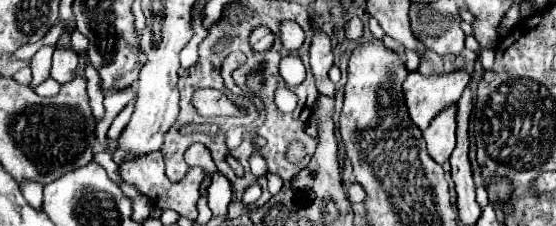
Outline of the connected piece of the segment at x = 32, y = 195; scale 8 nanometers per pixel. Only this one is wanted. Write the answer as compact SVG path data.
M22 183L22 195L28 201L30 207L34 209L42 209L43 202L43 185L40 183Z

